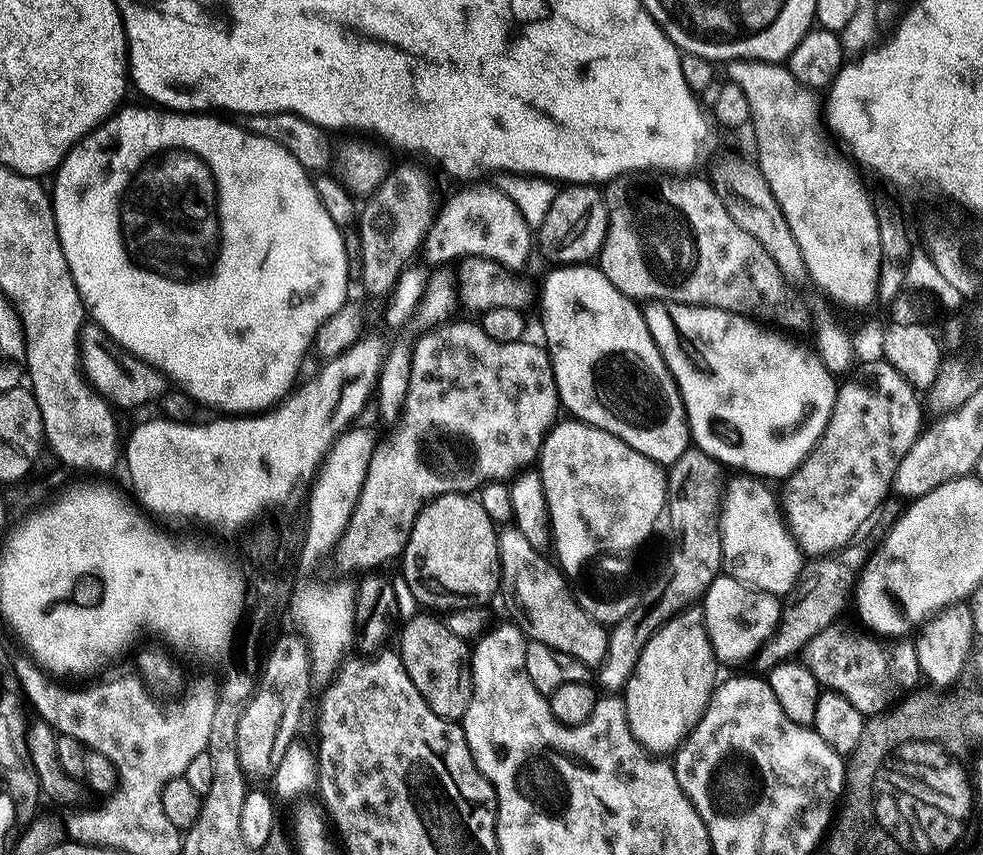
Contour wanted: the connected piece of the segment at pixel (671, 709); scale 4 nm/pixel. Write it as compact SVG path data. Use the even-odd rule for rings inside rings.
M689 606L671 616L652 635L650 642L646 642L622 689L624 718L634 738L643 748L653 754L668 754L683 741L701 703L696 680L710 675L712 664L714 665L712 647L699 607Z

